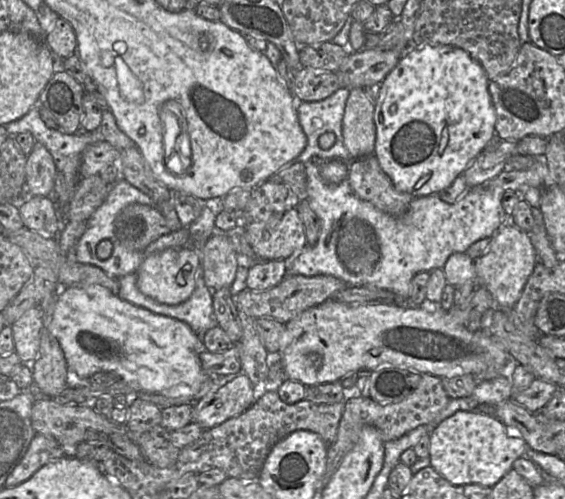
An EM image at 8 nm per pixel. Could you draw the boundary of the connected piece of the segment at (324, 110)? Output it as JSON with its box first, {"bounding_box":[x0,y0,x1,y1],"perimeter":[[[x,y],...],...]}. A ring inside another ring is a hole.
{"bounding_box":[297,87,352,163],"perimeter":[[[341,87],[329,97],[314,102],[297,101],[297,113],[299,123],[307,137],[307,144],[303,152],[298,156],[297,161],[306,163],[309,160],[315,162],[328,161],[331,159],[340,159],[346,163],[350,163],[352,158],[344,145],[342,135],[343,116],[345,113],[345,105],[350,94],[350,89]],[[325,132],[333,132],[335,134],[335,142],[328,149],[322,149],[319,146],[319,137]]]}

